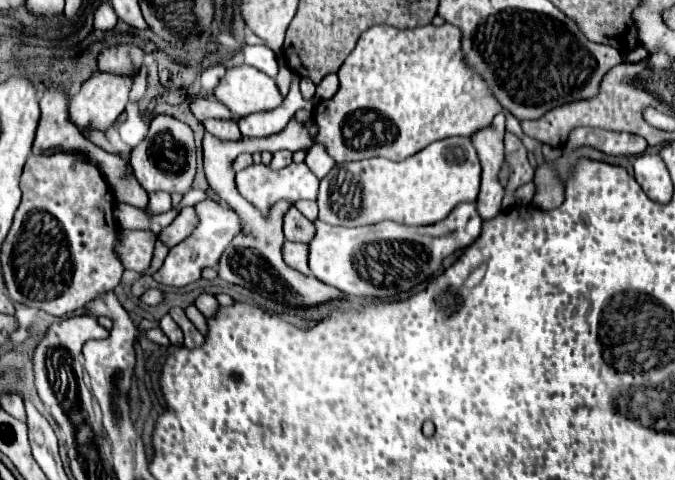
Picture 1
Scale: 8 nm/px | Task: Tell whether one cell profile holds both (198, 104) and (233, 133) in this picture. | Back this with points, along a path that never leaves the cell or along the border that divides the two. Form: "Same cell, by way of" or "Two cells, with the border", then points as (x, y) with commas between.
Two cells, with the border (203, 122), (207, 121), (208, 119), (226, 120), (227, 122), (235, 121)

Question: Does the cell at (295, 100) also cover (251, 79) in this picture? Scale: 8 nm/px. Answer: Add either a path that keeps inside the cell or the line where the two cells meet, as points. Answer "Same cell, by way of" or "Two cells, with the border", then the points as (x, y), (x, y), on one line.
Two cells, with the border (236, 121), (238, 119), (243, 119), (248, 115), (264, 114), (266, 111), (276, 110), (284, 102), (285, 96)

